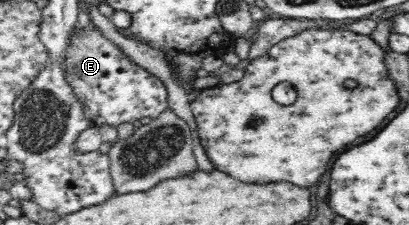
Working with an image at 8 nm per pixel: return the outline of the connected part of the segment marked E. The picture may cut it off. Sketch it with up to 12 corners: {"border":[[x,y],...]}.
{"border":[[73,33],[67,80],[93,126],[167,109],[161,81],[103,34]]}

